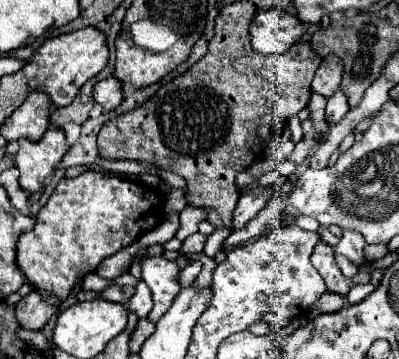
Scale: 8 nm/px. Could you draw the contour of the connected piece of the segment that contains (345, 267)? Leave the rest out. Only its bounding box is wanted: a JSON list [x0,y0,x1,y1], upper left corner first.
[335,254,357,278]

